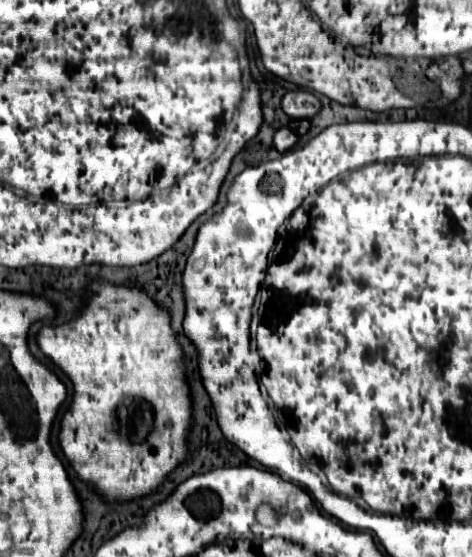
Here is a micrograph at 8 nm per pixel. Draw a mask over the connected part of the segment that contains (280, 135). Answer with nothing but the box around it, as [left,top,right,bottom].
[274,128,298,152]

